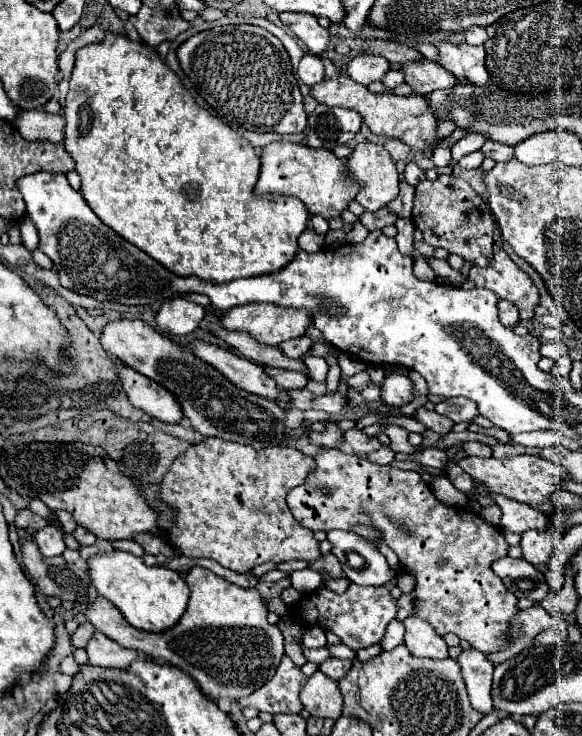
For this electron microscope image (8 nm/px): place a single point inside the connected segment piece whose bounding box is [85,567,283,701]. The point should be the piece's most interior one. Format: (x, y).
(224, 641)

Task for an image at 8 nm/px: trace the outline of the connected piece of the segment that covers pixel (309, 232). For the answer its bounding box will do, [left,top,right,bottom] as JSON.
[299,229,323,253]

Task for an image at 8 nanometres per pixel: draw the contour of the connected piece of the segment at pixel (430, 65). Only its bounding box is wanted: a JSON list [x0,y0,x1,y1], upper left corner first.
[403,59,457,97]

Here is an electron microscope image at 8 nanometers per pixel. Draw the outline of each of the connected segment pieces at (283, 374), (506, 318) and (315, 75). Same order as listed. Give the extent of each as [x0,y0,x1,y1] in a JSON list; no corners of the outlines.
[[263,367,307,389],[497,301,519,327],[299,53,325,87]]

